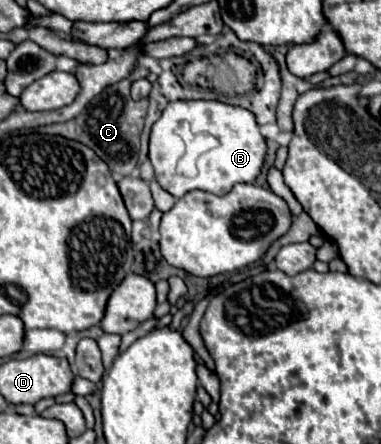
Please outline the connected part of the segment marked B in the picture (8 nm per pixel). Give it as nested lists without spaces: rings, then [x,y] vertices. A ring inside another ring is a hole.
[[[181,100],[171,102],[161,118],[151,128],[149,138],[149,160],[155,170],[155,180],[163,190],[167,190],[171,196],[181,198],[183,194],[191,190],[207,190],[217,196],[227,194],[235,184],[239,182],[253,182],[263,166],[263,158],[267,152],[265,138],[259,134],[259,126],[253,118],[253,114],[245,108],[229,106],[215,100]],[[183,122],[183,128],[187,128],[189,144],[195,144],[197,134],[209,134],[217,140],[217,146],[209,146],[199,150],[197,146],[189,146],[189,162],[187,168],[179,168],[181,158],[185,154],[185,140],[177,134],[179,124]]]

